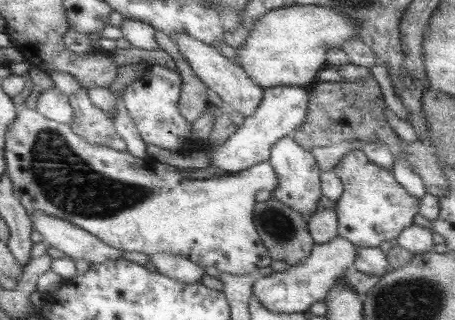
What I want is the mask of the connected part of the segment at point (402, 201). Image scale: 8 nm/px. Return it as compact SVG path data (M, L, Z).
M351 149L332 168L341 179L342 193L335 201L335 214L338 220L337 236L349 240L355 248L375 248L381 242L397 238L404 228L413 224L413 216L418 213L419 199L411 196L394 179L391 170L385 170L363 154Z

